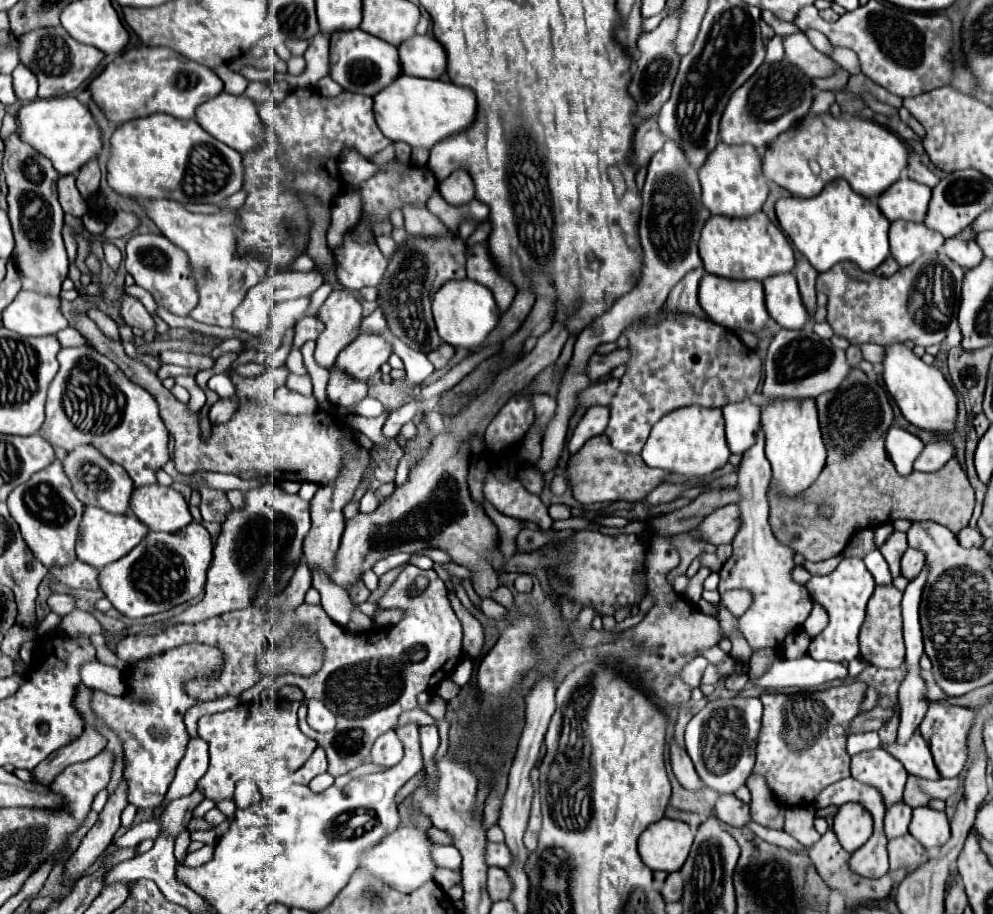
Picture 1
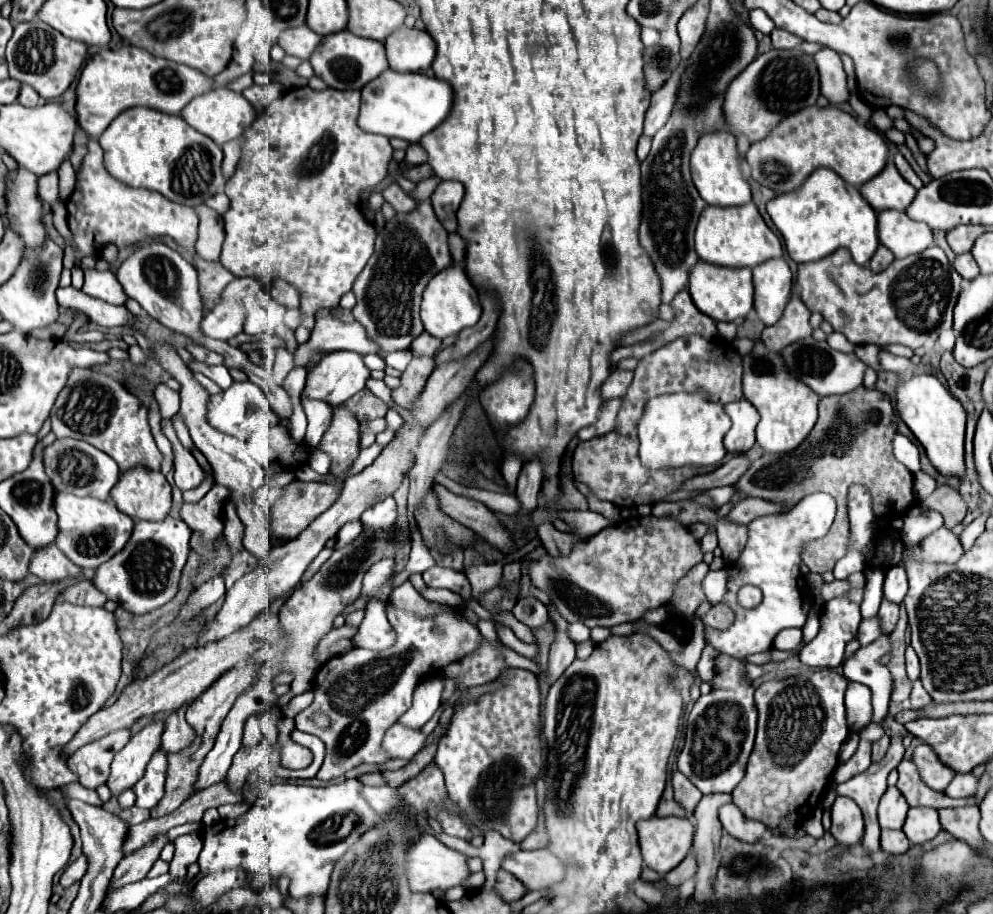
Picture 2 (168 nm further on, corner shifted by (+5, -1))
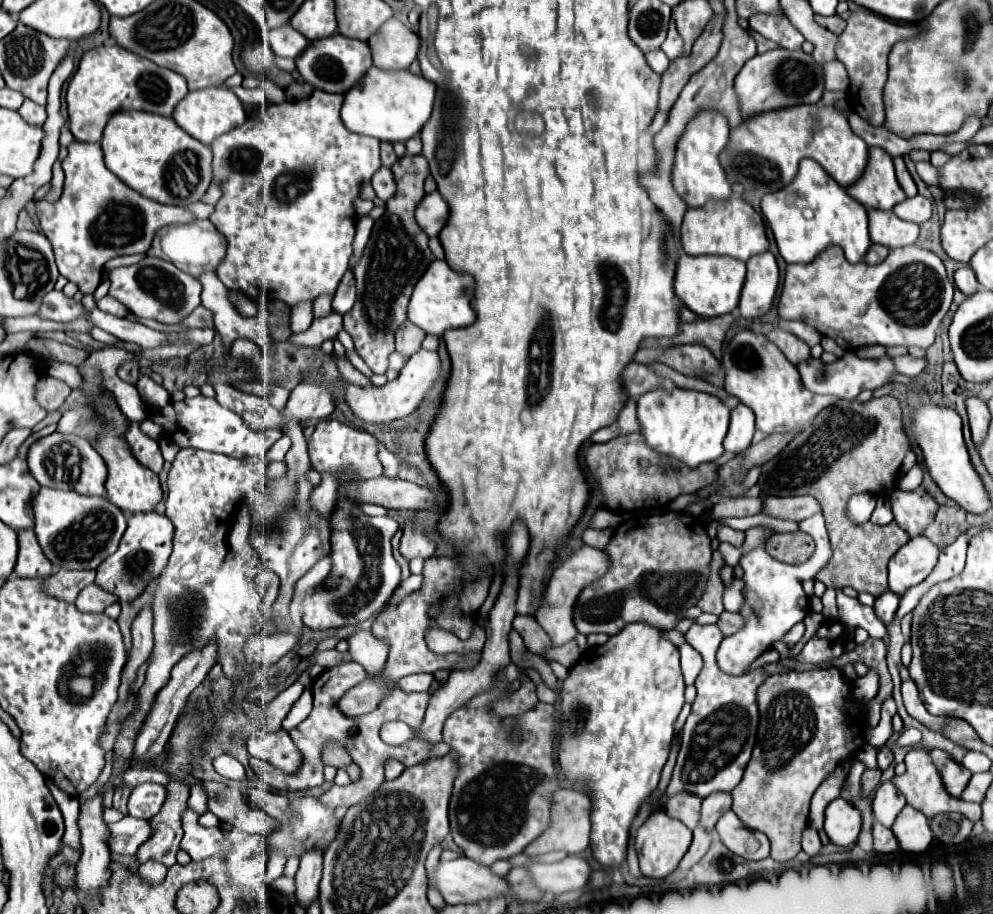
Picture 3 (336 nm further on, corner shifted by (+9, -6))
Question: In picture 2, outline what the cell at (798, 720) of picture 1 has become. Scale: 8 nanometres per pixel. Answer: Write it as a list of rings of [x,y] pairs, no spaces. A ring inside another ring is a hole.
[[[821,670],[779,682],[765,682],[755,690],[755,706],[759,712],[757,740],[749,756],[747,774],[733,790],[733,804],[739,806],[747,818],[765,822],[773,834],[783,834],[791,824],[797,824],[809,810],[819,804],[823,790],[839,764],[839,750],[849,738],[843,702],[847,684],[849,680],[835,670]]]

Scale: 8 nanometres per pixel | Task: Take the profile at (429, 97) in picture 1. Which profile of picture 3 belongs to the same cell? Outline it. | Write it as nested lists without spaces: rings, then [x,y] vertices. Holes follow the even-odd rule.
[[[371,67],[363,75],[363,79],[345,93],[341,119],[343,119],[343,123],[345,123],[345,127],[349,131],[355,131],[355,133],[361,133],[361,135],[369,135],[369,137],[375,137],[379,141],[389,141],[389,143],[407,141],[407,139],[415,137],[421,131],[421,127],[427,123],[427,119],[431,117],[433,99],[435,99],[435,85],[431,81],[427,81],[427,79],[423,79],[419,75],[413,75],[407,69],[405,71],[401,71],[401,69],[383,71],[383,69]]]

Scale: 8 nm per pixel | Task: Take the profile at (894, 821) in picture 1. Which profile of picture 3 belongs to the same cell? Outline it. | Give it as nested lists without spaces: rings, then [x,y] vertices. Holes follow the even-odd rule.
[[[885,781],[877,787],[875,799],[873,799],[873,815],[875,821],[883,823],[885,827],[891,827],[899,811],[905,807],[905,797],[897,791],[893,781]]]

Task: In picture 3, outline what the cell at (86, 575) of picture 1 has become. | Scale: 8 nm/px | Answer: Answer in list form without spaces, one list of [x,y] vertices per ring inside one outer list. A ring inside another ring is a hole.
[[[33,529],[17,531],[17,541],[19,541],[19,553],[17,553],[17,563],[15,563],[13,573],[17,577],[45,577],[45,575],[49,575],[53,565],[47,561],[47,557],[43,557],[43,551],[39,549]]]

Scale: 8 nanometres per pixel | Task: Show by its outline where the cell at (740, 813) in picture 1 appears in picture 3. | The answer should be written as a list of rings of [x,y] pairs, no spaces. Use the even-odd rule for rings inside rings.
[[[727,811],[717,821],[715,829],[719,833],[721,843],[727,845],[727,849],[731,849],[731,853],[753,859],[753,861],[769,857],[769,839],[761,831],[747,829],[733,811]]]

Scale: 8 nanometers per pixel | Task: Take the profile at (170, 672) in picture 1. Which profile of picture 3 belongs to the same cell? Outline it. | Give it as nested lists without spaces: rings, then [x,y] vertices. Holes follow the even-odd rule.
[[[141,783],[129,797],[129,815],[135,819],[155,817],[167,799],[167,789],[157,783]]]

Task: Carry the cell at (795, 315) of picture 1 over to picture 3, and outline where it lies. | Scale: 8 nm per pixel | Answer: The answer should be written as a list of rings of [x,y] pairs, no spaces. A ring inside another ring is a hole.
[[[771,251],[753,255],[747,261],[747,277],[739,299],[739,313],[745,319],[757,319],[773,307],[779,285],[779,267]]]

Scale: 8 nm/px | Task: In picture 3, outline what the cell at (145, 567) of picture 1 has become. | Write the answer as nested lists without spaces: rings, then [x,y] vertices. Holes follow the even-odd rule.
[[[155,511],[149,513],[135,513],[127,519],[127,531],[119,543],[119,549],[109,555],[99,567],[95,583],[119,597],[119,601],[131,601],[137,595],[141,595],[143,587],[147,587],[159,569],[167,563],[167,557],[171,555],[171,537],[173,537],[173,525],[165,515],[159,515]]]

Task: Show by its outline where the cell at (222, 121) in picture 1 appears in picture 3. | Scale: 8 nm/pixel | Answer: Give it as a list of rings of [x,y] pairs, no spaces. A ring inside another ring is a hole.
[[[207,87],[207,89],[199,89],[199,91],[189,91],[177,103],[177,107],[173,109],[173,119],[191,137],[201,141],[203,145],[211,145],[211,141],[215,137],[243,125],[243,121],[247,119],[247,117],[243,117],[243,113],[245,113],[243,103],[239,101],[239,97],[231,89],[227,89],[227,87]]]

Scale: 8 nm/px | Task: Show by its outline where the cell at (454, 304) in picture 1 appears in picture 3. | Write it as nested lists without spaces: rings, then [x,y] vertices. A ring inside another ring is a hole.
[[[431,261],[423,277],[417,281],[413,289],[413,297],[407,305],[407,317],[419,325],[425,333],[443,335],[447,329],[467,327],[475,321],[475,311],[471,307],[473,301],[473,277],[469,273],[459,273],[447,265],[447,261]]]

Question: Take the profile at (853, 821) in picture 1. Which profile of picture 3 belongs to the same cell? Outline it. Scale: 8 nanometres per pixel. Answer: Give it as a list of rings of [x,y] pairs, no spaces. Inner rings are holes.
[[[843,797],[833,799],[825,809],[825,833],[831,843],[849,847],[857,841],[861,831],[861,813]]]

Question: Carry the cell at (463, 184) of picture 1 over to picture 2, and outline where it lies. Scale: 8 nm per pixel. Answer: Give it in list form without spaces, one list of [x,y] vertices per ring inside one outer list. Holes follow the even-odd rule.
[[[441,182],[437,190],[431,196],[431,204],[435,208],[435,214],[439,216],[441,224],[447,228],[447,232],[457,232],[457,208],[465,196],[465,186],[461,182]]]

